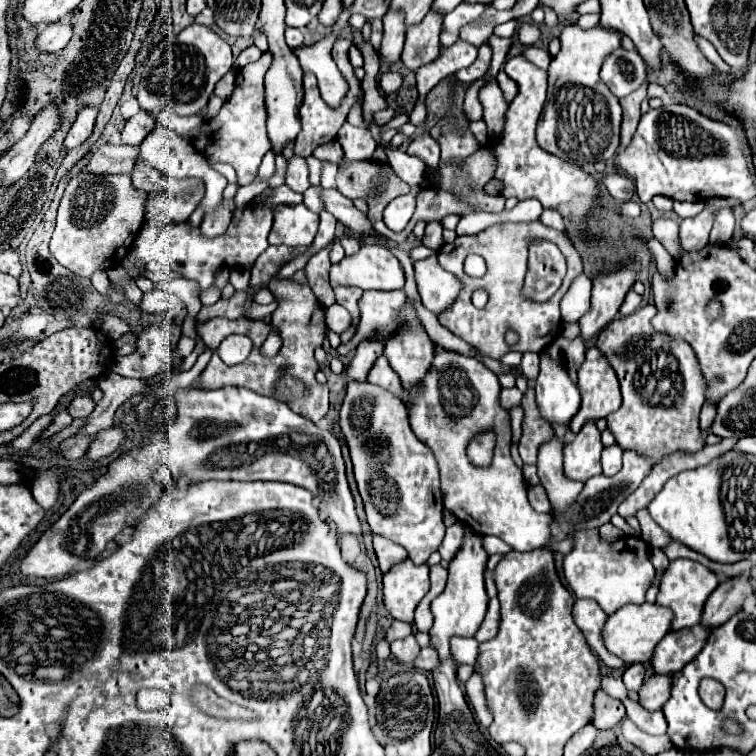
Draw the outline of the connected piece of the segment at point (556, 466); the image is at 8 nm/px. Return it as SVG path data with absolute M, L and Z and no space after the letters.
M553 436L545 444L541 444L541 450L537 456L537 476L543 484L555 512L561 512L569 504L573 504L575 498L579 496L579 492L583 490L581 482L565 478L563 446L565 446L565 438Z

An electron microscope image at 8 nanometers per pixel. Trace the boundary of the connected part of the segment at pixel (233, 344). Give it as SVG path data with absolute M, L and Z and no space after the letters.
M233 334L221 342L217 353L228 366L244 362L253 347L251 339L245 335Z

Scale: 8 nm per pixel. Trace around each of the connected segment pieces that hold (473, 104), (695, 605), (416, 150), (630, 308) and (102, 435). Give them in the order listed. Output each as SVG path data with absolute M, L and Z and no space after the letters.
M483 78L473 82L465 94L465 102L463 102L463 114L467 116L469 121L475 122L475 120L481 120L483 118L483 106L479 102L479 88L487 84Z
M689 558L671 560L669 568L663 572L663 576L659 580L659 594L657 594L657 604L665 606L665 608L669 608L673 612L671 630L691 628L691 626L699 624L703 604L705 604L707 596L717 588L717 584L719 584L717 576L709 568L705 568L703 564L693 562Z
M423 132L421 136L417 136L409 148L407 154L419 156L421 160L425 160L425 164L429 168L437 168L437 158L439 158L439 144L429 136L429 132Z
M631 290L627 296L625 296L625 302L623 302L623 306L621 306L621 316L625 316L625 314L631 314L631 312L635 312L639 306L641 306L641 296L635 292L635 290Z
M113 426L113 428L103 430L99 432L94 437L93 442L89 444L85 456L87 456L89 460L97 462L97 460L113 454L113 452L117 450L117 446L123 442L123 438L125 438L125 432L120 428Z

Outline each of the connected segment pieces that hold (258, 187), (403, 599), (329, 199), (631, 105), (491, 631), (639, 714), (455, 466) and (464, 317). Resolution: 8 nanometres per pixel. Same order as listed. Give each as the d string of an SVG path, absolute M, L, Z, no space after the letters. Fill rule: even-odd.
M253 180L253 182L247 184L247 186L239 186L239 190L237 190L237 194L235 194L237 206L247 204L247 202L253 200L255 196L259 196L263 190L265 190L265 184L261 184L261 180Z
M403 560L383 576L383 604L401 622L413 622L413 612L429 592L429 566Z
M321 188L321 200L325 204L325 210L331 212L339 222L343 222L349 230L353 232L369 232L371 230L371 222L365 214L361 214L355 206L353 206L353 200L345 198L341 192L337 190L327 190L327 188Z
M645 82L641 88L637 88L635 92L631 92L629 96L625 96L625 98L621 100L621 106L623 106L621 148L625 148L625 144L629 144L631 138L633 138L633 132L635 132L635 128L637 128L637 124L639 124L639 116L641 116L639 104L641 104L643 98L647 98L647 82Z
M493 598L493 600L489 600L487 616L485 616L481 628L477 630L475 638L477 638L479 642L487 642L487 640L495 638L495 634L497 634L497 630L499 630L499 620L501 620L501 616L499 616L499 600Z
M629 698L623 700L623 706L627 710L627 716L647 734L653 734L653 736L659 736L659 734L665 734L667 732L667 722L665 722L665 716L661 710L655 710L655 712L649 712L645 708L641 708L639 702L633 702Z
M437 352L423 384L411 392L413 406L409 408L409 422L415 436L433 450L439 462L445 508L465 526L481 534L499 536L515 550L527 552L551 538L551 516L537 514L529 506L523 474L509 454L511 426L507 412L499 406L499 392L497 376L479 360L455 352ZM487 428L497 430L495 456L489 468L477 468L469 464L465 448L479 430Z
M541 222L495 224L475 236L459 236L459 238L455 238L455 242L443 244L441 250L437 252L437 257L439 264L445 270L449 270L451 274L455 274L461 280L461 292L459 292L457 300L453 302L453 308L447 308L445 312L441 312L441 316L437 316L439 324L445 326L447 330L451 330L455 336L463 338L469 346L473 346L473 350L479 356L489 356L495 360L501 360L511 350L541 352L545 346L549 346L559 334L559 322L561 322L559 302L561 302L563 294L569 290L573 278L583 272L581 258L579 258L575 246L569 242L569 238L565 238L561 232L557 232L553 228L543 226ZM533 240L549 240L549 242L559 244L559 248L567 260L567 276L563 278L561 288L547 302L535 302L535 300L521 296L521 288L523 288L525 272L527 272L527 250ZM469 254L479 254L485 258L487 274L483 278L469 278L463 272L463 262ZM475 288L487 288L487 292L489 292L489 302L483 310L477 310L471 304L471 292ZM507 328L513 328L521 336L521 340L515 346L507 346L507 342L505 342Z

